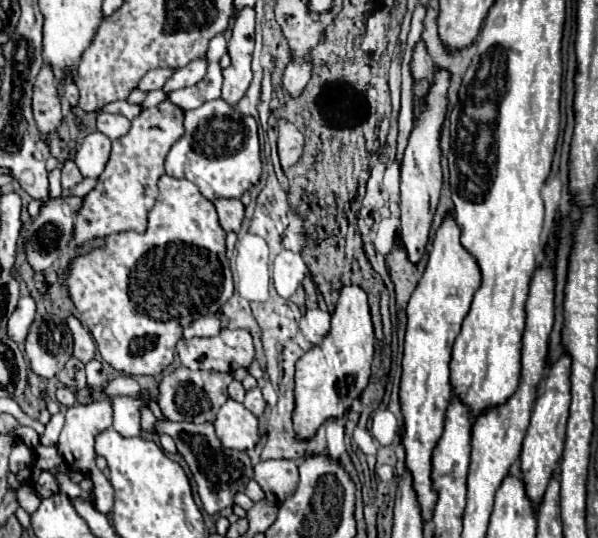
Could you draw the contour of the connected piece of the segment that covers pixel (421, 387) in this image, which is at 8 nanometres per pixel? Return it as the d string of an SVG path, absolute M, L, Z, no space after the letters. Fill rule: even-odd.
M453 216L445 218L445 222L439 226L433 248L429 250L429 262L425 268L423 278L419 280L415 292L411 294L411 300L407 304L407 330L405 330L405 352L403 352L403 374L399 384L399 402L401 412L405 420L405 434L403 434L403 448L405 448L405 468L411 472L413 478L413 490L417 496L417 502L421 506L421 516L425 522L433 518L437 492L433 490L431 482L431 456L433 450L443 434L445 424L445 412L451 400L451 386L449 386L449 360L451 360L451 348L453 342L461 330L461 322L469 312L473 294L481 286L481 270L477 262L473 262L471 254L465 254L465 248L459 242L459 226Z

